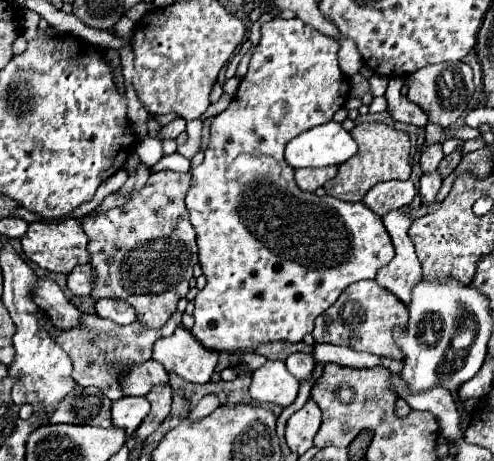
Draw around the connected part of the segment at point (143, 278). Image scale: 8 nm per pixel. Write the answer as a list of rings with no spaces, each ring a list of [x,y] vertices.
[[[161,170],[151,172],[143,190],[139,190],[131,200],[121,206],[113,208],[99,216],[85,216],[83,230],[89,236],[89,254],[93,262],[93,272],[97,276],[97,284],[93,288],[93,298],[121,298],[127,300],[135,312],[137,320],[149,328],[163,328],[171,314],[177,310],[177,302],[187,296],[189,280],[193,278],[193,266],[197,264],[197,242],[195,230],[187,220],[185,196],[191,186],[189,172],[173,172]]]

